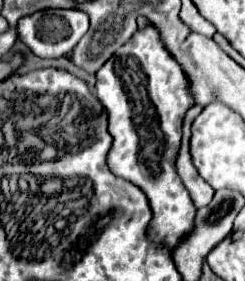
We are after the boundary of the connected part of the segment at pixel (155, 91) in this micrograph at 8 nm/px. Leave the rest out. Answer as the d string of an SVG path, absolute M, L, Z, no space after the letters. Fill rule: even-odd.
M153 26L139 29L137 35L97 71L95 95L109 113L109 133L113 135L109 151L111 171L145 191L153 211L149 225L151 239L165 241L173 249L177 241L191 231L197 211L175 173L181 121L193 101L189 99L187 81L177 61L161 41L149 41L149 37L160 35Z

